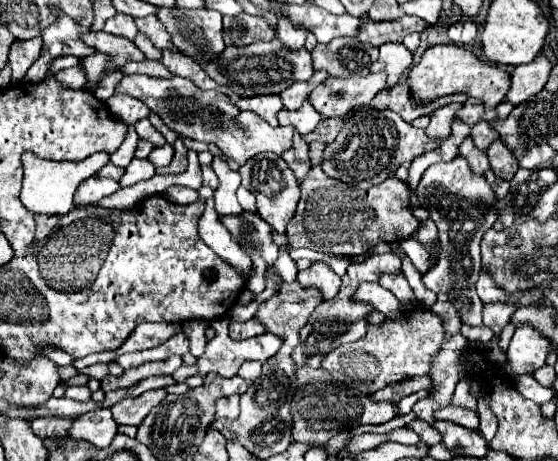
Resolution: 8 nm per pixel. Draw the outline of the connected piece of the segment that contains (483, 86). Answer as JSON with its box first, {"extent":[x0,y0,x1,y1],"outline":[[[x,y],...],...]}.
{"extent":[408,44,510,110],"outline":[[[440,44],[432,46],[422,54],[420,64],[410,70],[408,76],[410,96],[416,104],[428,104],[442,96],[450,94],[466,94],[468,98],[478,98],[484,102],[486,110],[494,110],[506,96],[510,88],[510,74],[500,70],[494,64],[478,60],[472,52],[454,46],[454,44]]]}

